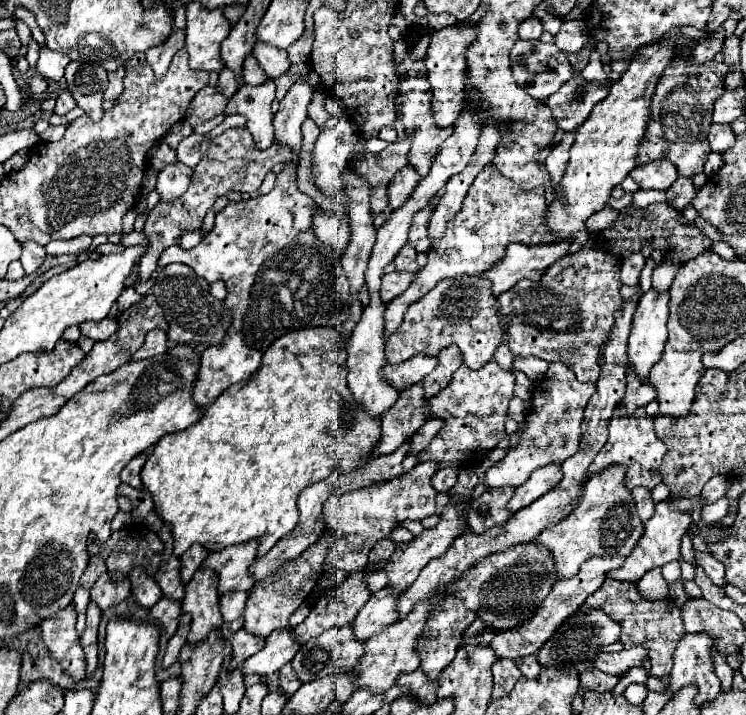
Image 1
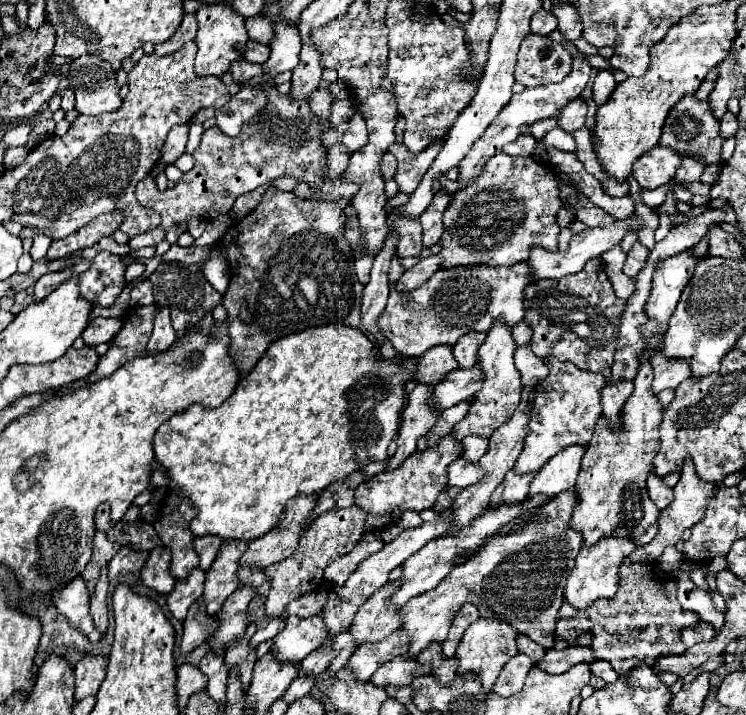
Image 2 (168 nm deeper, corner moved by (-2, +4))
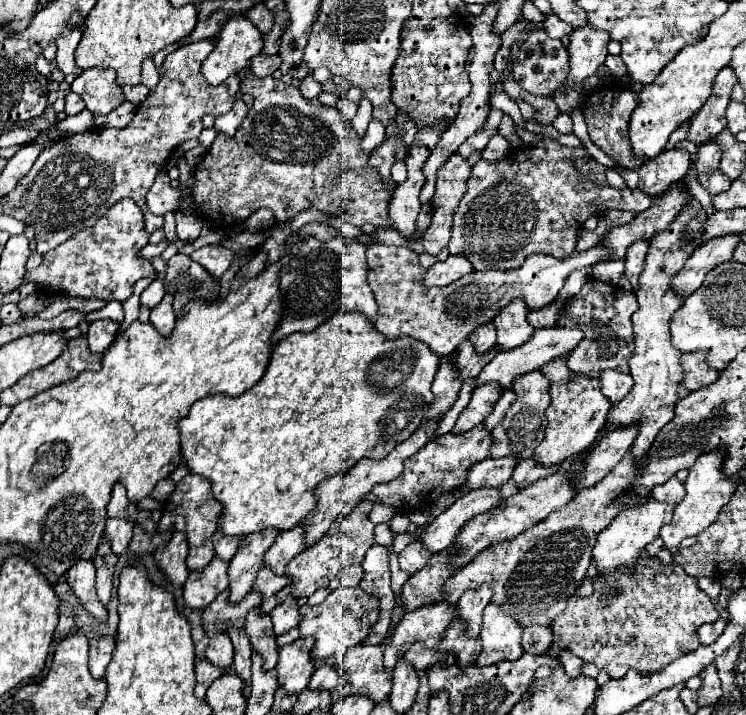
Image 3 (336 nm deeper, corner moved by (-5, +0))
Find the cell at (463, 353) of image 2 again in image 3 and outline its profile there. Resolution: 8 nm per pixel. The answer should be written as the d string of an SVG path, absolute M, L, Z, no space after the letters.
M493 322L483 324L483 326L479 326L477 330L473 330L469 340L473 342L473 346L475 346L475 352L477 352L477 354L485 354L485 352L489 352L489 350L495 346L495 342L497 342Z

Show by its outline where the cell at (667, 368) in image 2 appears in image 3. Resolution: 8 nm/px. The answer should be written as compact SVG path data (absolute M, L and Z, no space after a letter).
M689 352L689 354L683 354L681 358L683 358L681 360L683 370L685 370L681 386L685 386L687 390L697 390L699 386L707 386L715 382L715 378L719 376L717 370L711 370L707 362L703 362L703 352Z

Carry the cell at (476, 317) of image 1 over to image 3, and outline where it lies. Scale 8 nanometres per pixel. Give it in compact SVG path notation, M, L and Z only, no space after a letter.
M373 244L367 248L367 266L369 266L367 282L379 304L375 328L389 340L409 336L417 342L427 344L431 352L445 358L463 340L467 340L467 336L475 330L475 326L483 326L491 322L499 314L499 310L507 306L511 300L523 298L529 310L541 310L557 298L565 278L573 270L583 270L601 260L607 260L607 250L599 250L599 246L589 248L581 254L571 254L565 260L551 258L545 254L533 254L527 256L523 266L511 272L473 270L471 274L465 274L463 278L447 286L423 288L421 280L425 270L419 266L417 254L411 248Z

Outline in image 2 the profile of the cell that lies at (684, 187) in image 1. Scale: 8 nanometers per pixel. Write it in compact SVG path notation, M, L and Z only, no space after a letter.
M688 156L688 158L682 158L682 164L680 164L678 172L676 172L676 180L680 180L680 182L700 180L702 172L704 172L704 164L698 158Z

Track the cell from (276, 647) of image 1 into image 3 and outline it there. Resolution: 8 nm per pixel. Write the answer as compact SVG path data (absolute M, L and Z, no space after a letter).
M341 586L339 590L331 592L325 598L325 602L321 602L319 606L301 606L299 612L303 616L303 620L299 624L299 636L315 638L315 644L311 648L311 658L321 660L321 658L329 658L341 650L345 654L351 646L357 646L367 636L369 626L377 620L379 602L375 596L363 592L361 588Z

